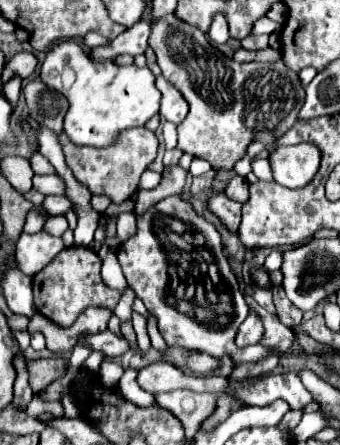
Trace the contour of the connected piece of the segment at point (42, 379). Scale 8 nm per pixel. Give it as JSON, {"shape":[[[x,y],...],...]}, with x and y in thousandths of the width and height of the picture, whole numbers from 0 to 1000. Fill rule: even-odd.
{"shape":[[[182,804],[82,813],[82,836],[88,836],[88,867],[94,867],[94,876],[112,881],[118,872],[129,872],[129,867],[141,867],[153,854],[165,854],[165,845],[188,840],[188,818],[194,818],[194,809],[182,809]]]}

